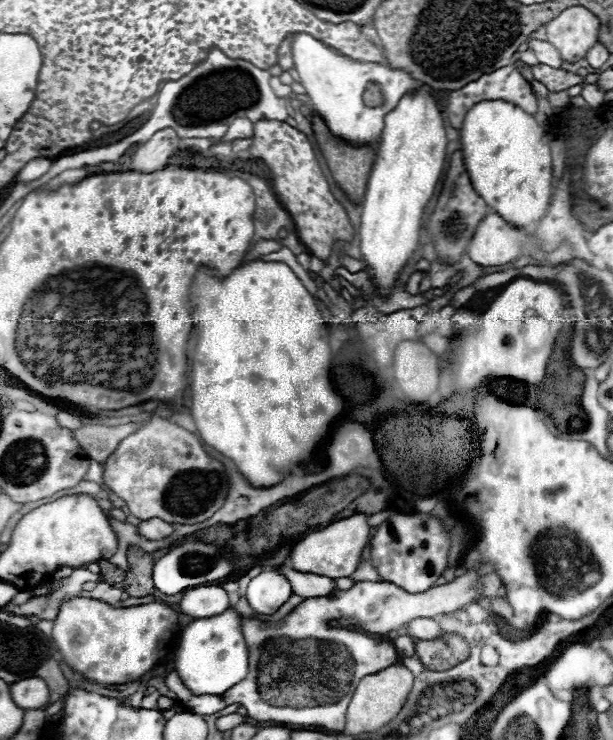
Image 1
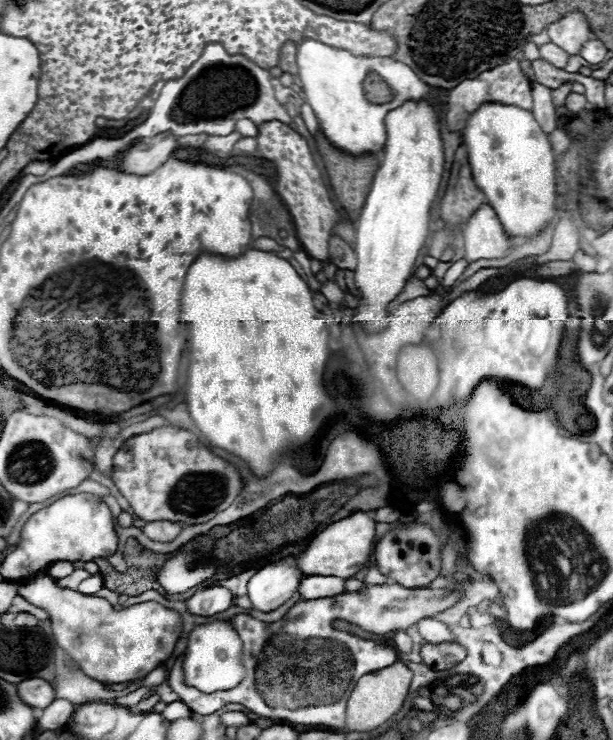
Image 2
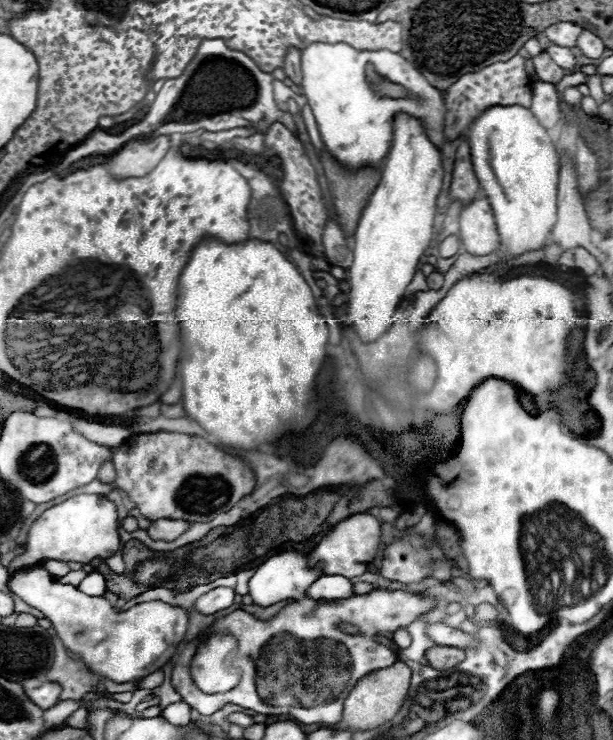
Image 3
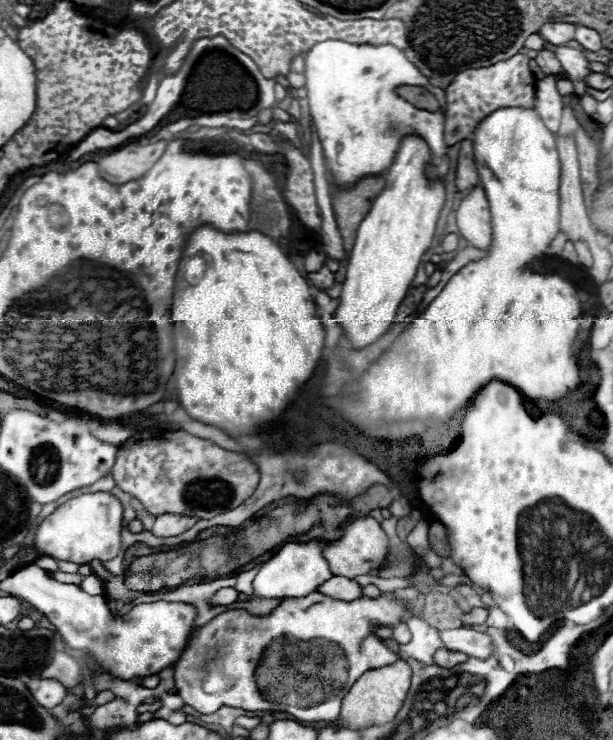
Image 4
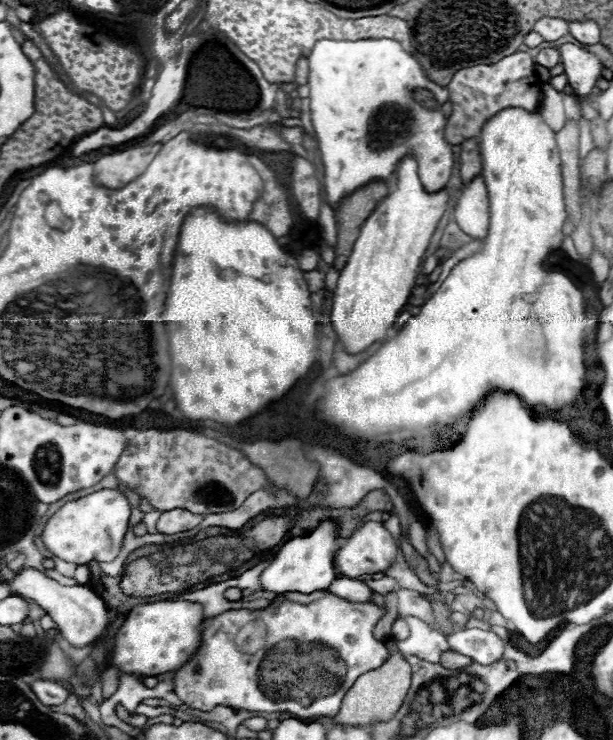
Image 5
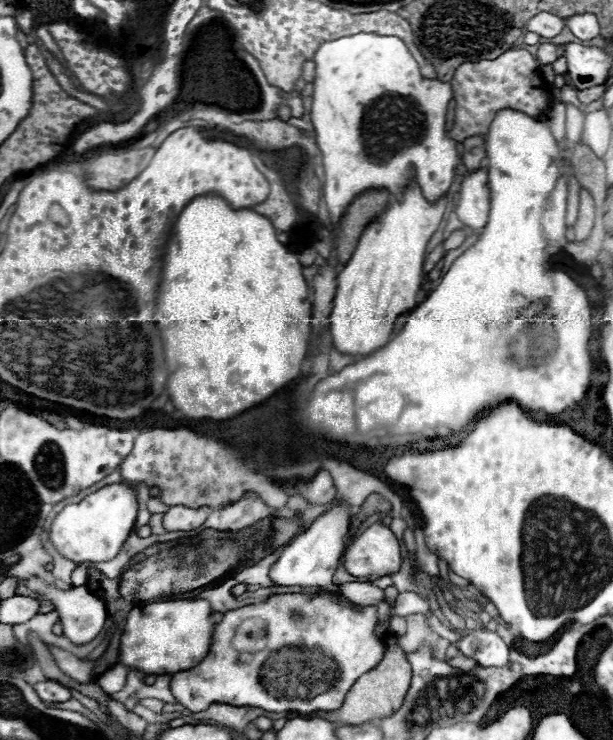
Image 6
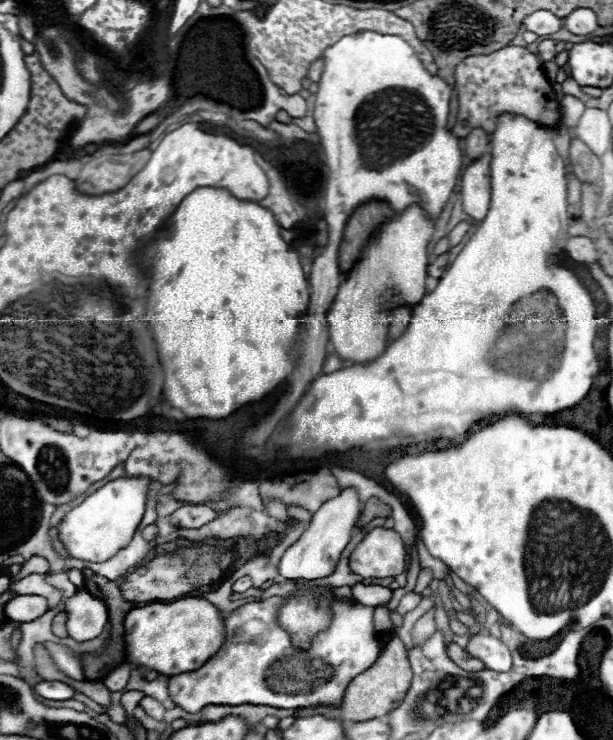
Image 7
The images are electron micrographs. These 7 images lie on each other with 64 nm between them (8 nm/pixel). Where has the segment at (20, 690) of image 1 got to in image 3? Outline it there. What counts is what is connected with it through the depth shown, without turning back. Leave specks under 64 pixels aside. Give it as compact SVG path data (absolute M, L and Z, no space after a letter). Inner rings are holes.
M28 678L22 682L26 694L30 696L30 700L34 704L38 704L42 710L52 708L58 700L60 700L60 692L62 686L58 682L48 682L48 680L40 680L40 678Z

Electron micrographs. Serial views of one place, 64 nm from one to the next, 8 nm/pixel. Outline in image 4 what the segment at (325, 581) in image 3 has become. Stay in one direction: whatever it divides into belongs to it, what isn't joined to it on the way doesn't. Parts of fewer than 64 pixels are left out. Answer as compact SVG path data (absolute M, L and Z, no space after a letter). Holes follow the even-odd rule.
M332 576L326 584L318 586L316 588L318 592L330 596L330 598L336 598L336 600L358 600L362 598L362 586L356 582L356 580L350 580L350 578L344 578L344 576Z

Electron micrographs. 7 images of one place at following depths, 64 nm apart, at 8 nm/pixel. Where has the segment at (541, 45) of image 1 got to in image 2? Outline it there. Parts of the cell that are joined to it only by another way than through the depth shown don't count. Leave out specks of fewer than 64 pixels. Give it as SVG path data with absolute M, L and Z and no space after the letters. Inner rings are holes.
M544 44L544 46L540 46L540 58L542 60L548 60L550 64L554 64L554 66L558 66L558 68L564 68L566 64L568 64L568 54L562 50L562 48L558 48L556 44Z

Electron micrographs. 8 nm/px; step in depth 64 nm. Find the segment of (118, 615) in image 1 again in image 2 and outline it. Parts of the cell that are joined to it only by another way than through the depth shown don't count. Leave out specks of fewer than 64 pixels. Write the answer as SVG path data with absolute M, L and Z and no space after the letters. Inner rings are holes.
M48 572L16 582L18 596L50 614L52 632L60 648L94 680L122 684L144 678L158 668L174 652L174 644L182 634L182 618L158 602L142 602L124 610L114 610L104 598L80 594L60 588Z

